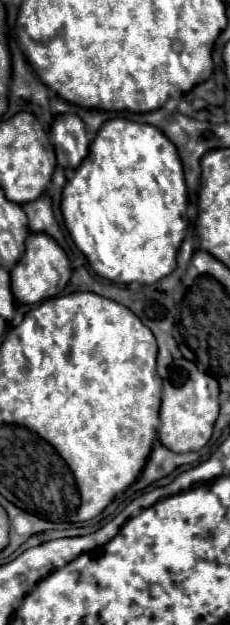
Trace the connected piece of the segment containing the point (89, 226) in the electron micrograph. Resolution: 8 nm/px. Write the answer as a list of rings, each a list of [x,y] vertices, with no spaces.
[[[125,118],[107,120],[89,146],[89,156],[63,188],[61,212],[75,246],[85,254],[95,274],[119,284],[155,284],[175,270],[175,256],[185,238],[187,188],[177,148],[151,124]]]

